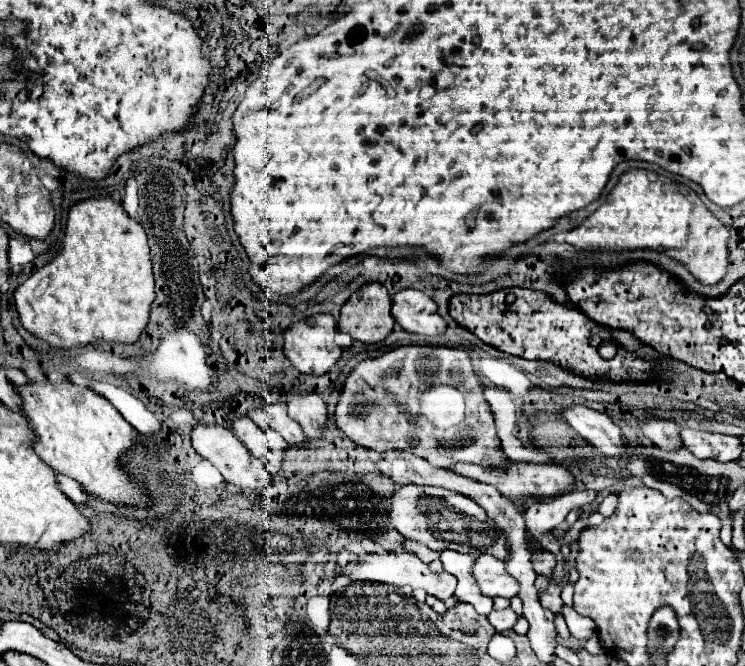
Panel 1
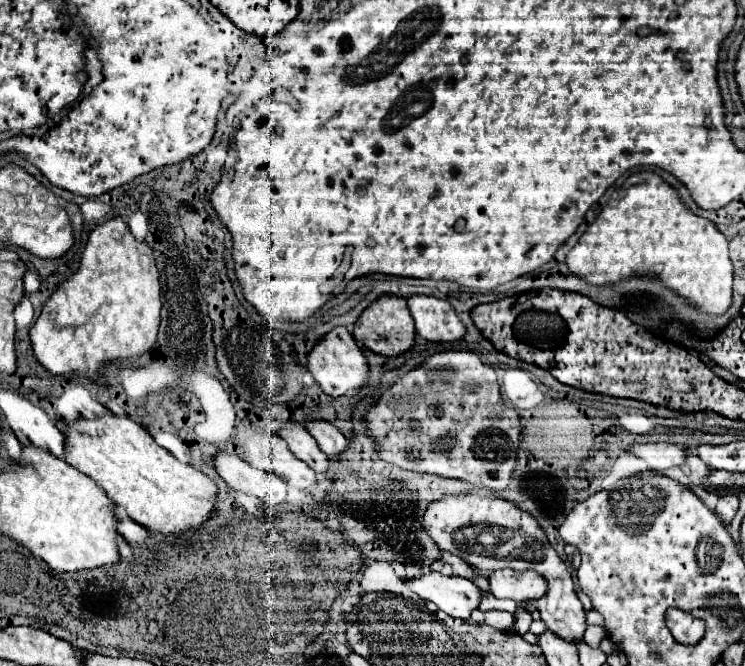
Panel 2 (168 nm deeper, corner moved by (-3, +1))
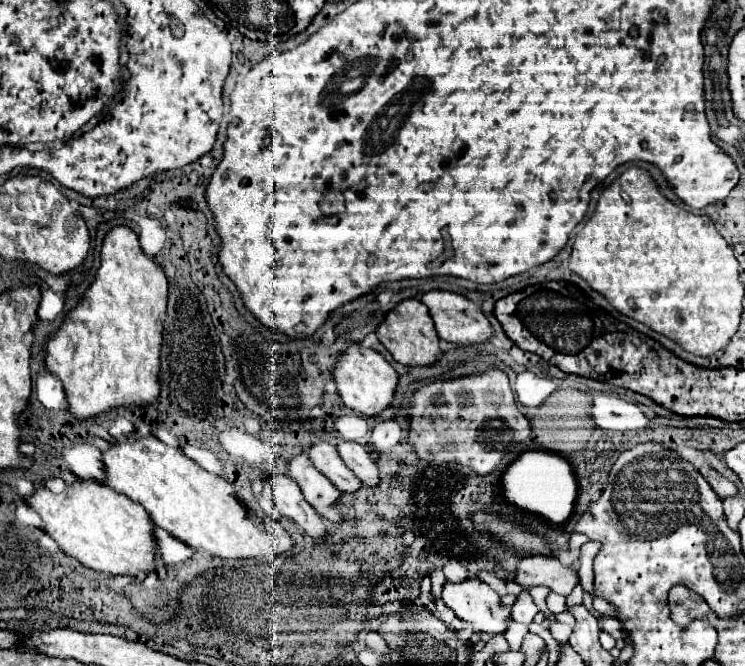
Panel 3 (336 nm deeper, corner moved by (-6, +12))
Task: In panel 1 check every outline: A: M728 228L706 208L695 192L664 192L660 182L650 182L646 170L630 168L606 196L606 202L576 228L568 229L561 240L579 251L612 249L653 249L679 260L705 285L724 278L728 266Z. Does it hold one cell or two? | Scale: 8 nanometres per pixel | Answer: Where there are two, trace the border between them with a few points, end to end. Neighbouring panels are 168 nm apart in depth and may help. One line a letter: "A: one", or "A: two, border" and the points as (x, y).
A: one

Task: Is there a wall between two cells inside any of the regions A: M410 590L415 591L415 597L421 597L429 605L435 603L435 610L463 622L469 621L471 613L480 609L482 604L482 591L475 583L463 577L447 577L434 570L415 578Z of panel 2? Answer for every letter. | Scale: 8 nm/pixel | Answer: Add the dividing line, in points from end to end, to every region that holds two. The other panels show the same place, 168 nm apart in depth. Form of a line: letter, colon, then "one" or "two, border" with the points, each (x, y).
A: one

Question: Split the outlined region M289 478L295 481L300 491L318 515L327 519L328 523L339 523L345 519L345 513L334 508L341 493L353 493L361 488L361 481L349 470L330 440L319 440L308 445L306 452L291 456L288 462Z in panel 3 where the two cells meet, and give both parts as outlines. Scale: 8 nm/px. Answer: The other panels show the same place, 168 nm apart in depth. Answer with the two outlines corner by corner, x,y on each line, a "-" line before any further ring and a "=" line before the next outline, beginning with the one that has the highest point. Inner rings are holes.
330,440
308,445
307,456
315,468
338,488
340,493
353,493
361,488
361,481
349,470
=
306,452
291,456
288,462
289,478
295,481
300,491
318,515
328,523
339,523
345,519
345,513
334,508
341,496
338,488
314,467

